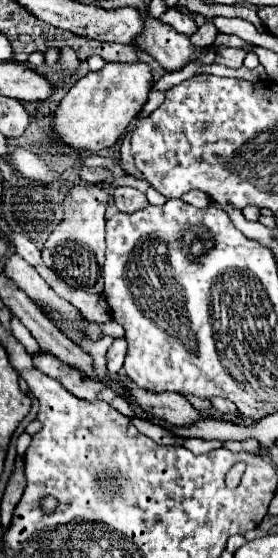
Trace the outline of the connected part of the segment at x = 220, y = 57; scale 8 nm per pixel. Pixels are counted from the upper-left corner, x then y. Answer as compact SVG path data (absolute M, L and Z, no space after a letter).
M224 47L217 52L215 63L237 69L242 66L244 56L246 56L246 50L242 48Z

